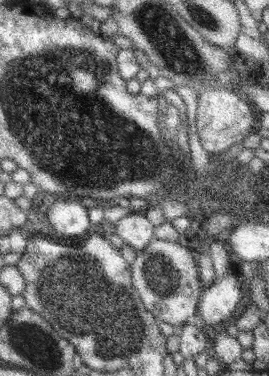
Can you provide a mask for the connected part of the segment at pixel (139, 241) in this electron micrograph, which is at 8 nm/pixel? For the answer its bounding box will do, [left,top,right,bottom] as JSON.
[115,211,156,251]

